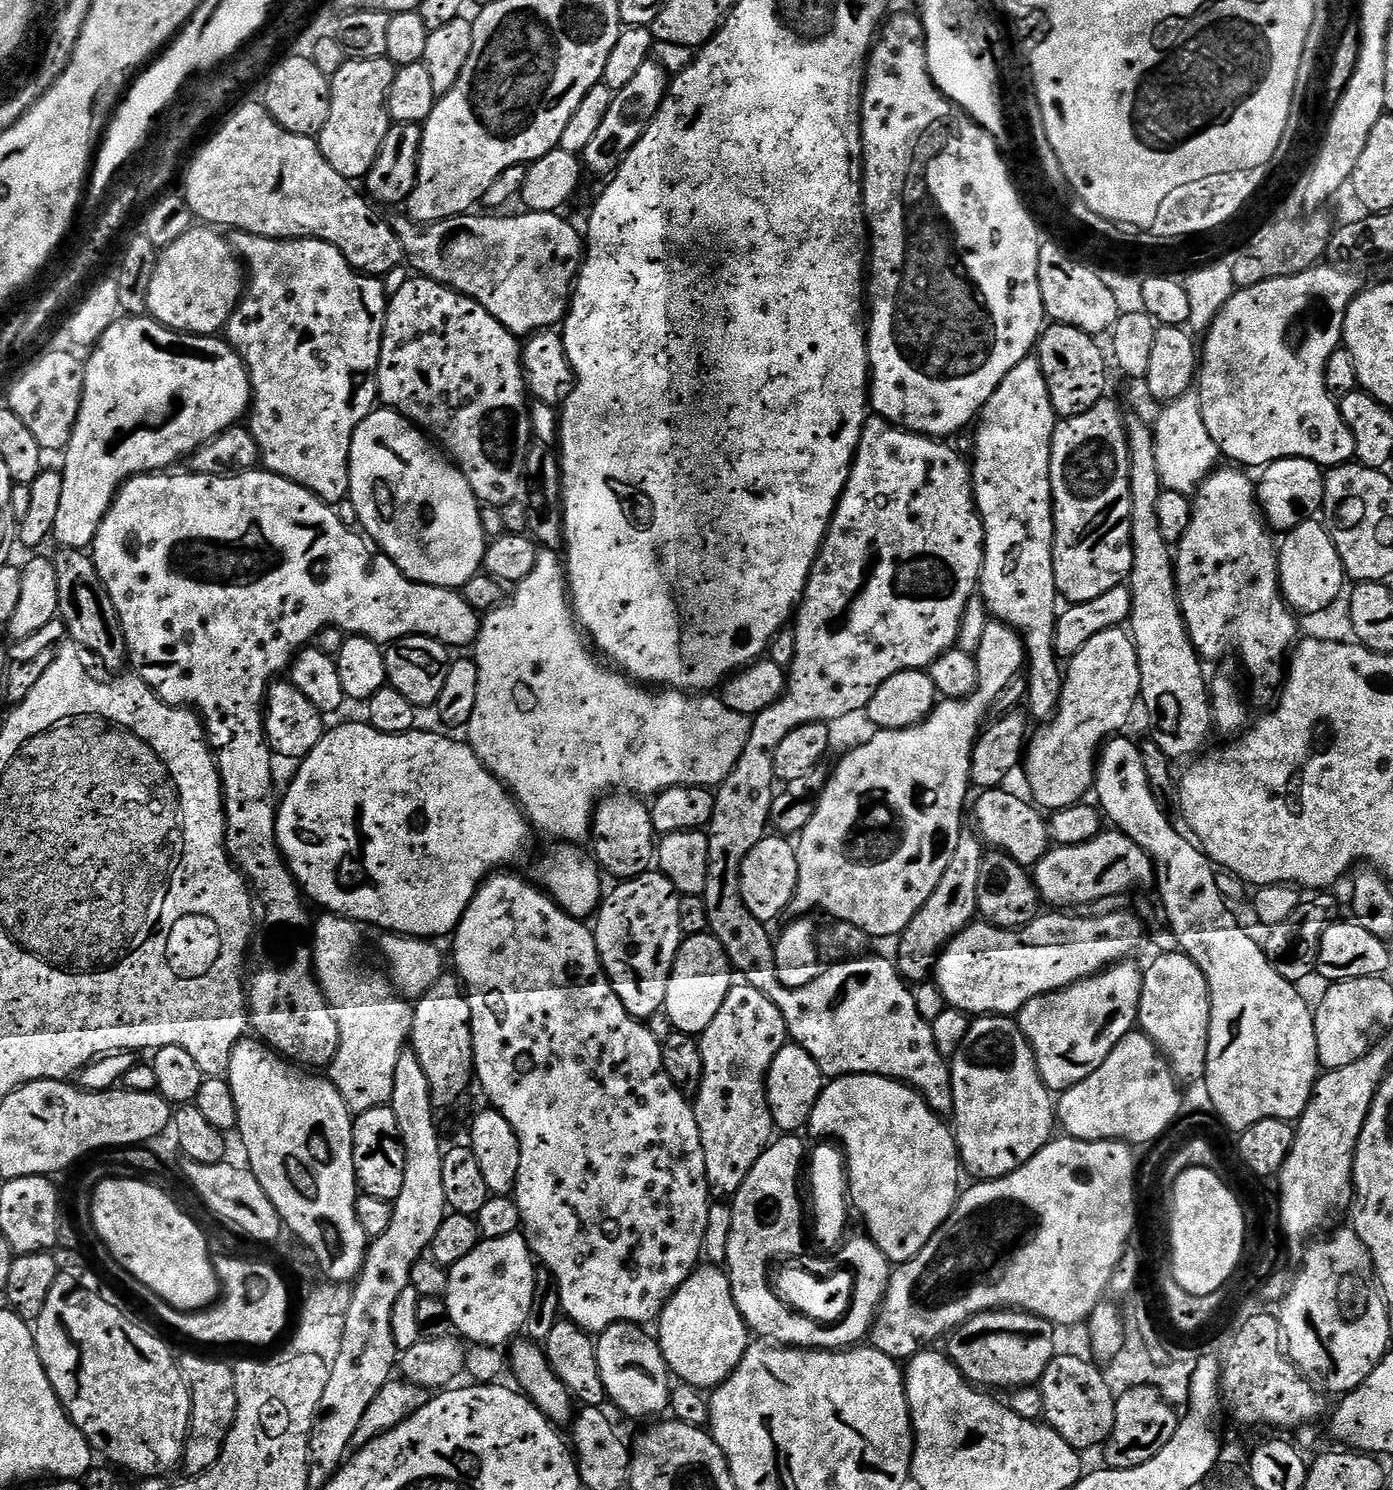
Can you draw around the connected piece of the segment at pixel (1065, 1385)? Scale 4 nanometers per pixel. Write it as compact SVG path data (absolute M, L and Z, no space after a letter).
M1053 1356L1038 1382L1044 1407L1043 1419L1077 1450L1099 1449L1114 1430L1116 1397L1107 1385L1105 1373L1092 1360Z

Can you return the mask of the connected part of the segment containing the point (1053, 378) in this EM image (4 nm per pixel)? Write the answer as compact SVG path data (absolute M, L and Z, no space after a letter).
M1052 322L1045 327L1038 341L1038 359L1057 417L1086 414L1086 410L1105 399L1104 387L1108 384L1108 368L1104 365L1106 352L1096 344L1099 343L1093 337L1074 326Z

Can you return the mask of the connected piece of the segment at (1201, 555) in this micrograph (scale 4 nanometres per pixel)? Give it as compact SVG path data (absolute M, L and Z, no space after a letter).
M1220 466L1196 489L1192 500L1192 521L1174 548L1176 588L1180 591L1184 625L1188 627L1188 636L1201 657L1216 662L1234 650L1243 671L1256 679L1257 698L1272 702L1277 699L1277 689L1284 683L1286 661L1298 640L1298 616L1288 607L1284 591L1280 589L1278 544L1272 541L1273 533L1261 509L1257 485L1253 477L1251 480L1247 475L1251 476L1239 467Z

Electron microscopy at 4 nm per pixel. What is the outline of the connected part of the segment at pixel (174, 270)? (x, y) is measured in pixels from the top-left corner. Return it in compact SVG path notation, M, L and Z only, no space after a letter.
M193 226L189 232L182 234L182 238L178 238L178 242L174 242L169 248L163 249L159 253L159 260L157 262L157 269L154 270L154 276L150 281L148 311L147 315L153 320L157 320L159 324L164 324L167 328L174 332L181 334L191 334L193 336L216 336L223 333L228 327L228 319L236 313L236 308L240 305L240 297L244 295L246 287L246 272L242 267L241 257L236 255L236 249L232 247L227 239L224 240L220 236L221 233L212 226Z

